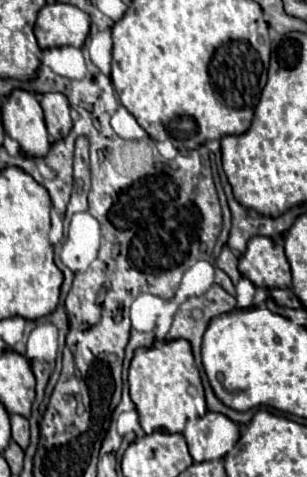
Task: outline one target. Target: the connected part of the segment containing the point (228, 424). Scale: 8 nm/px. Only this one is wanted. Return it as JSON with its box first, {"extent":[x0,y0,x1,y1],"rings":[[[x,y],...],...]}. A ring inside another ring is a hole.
{"extent":[183,411,239,461],"rings":[[[207,411],[203,417],[191,419],[183,431],[193,461],[223,459],[239,439],[239,427],[223,413]]]}

